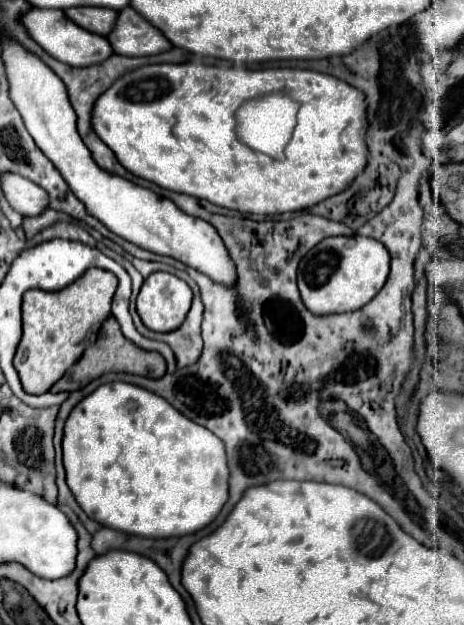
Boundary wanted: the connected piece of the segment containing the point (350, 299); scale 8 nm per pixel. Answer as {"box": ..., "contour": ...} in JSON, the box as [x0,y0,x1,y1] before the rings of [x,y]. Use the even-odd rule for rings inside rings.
{"box":[298,237,390,315],"contour":[[[328,237],[320,241],[298,267],[298,291],[302,303],[314,315],[334,315],[362,309],[382,289],[390,271],[386,247],[370,237]]]}

